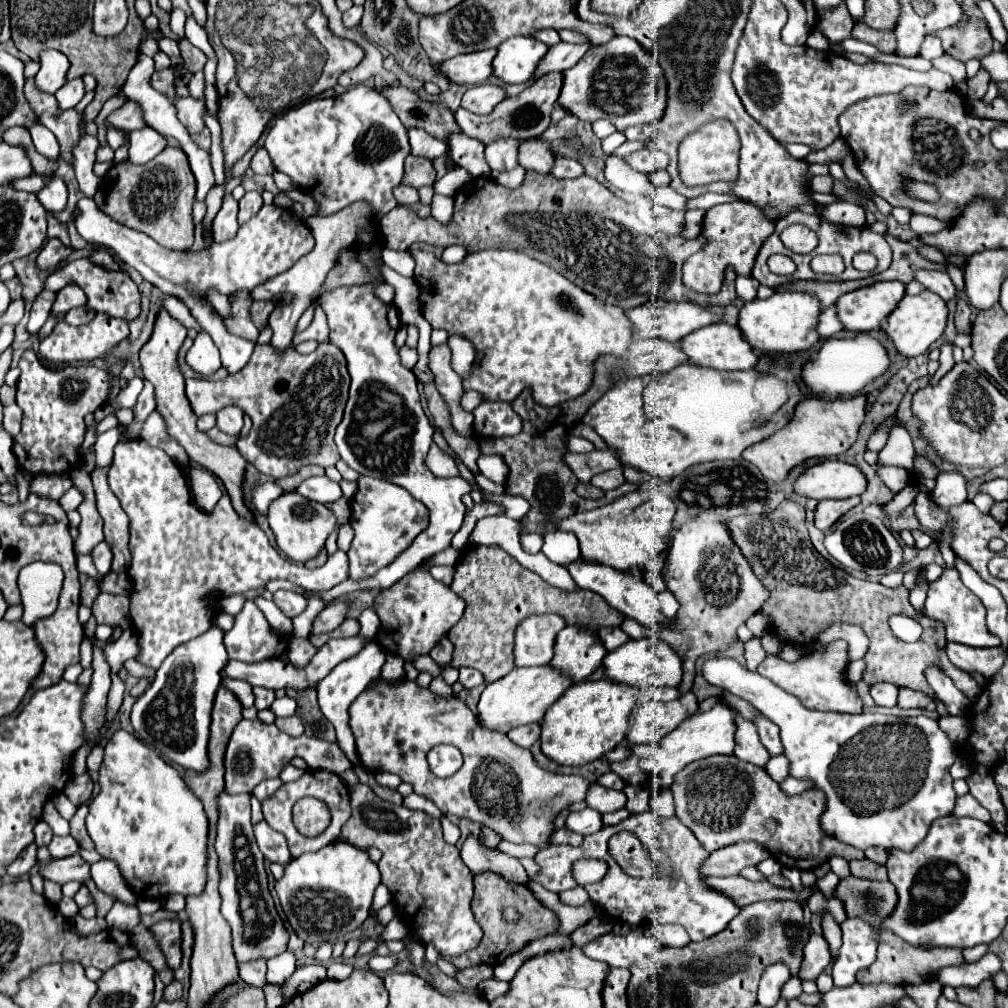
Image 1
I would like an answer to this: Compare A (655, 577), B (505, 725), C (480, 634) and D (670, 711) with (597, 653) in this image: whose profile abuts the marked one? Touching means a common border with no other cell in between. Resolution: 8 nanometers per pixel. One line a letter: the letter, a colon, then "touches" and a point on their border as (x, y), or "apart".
A: apart
B: touches (561, 673)
C: touches (580, 628)
D: apart

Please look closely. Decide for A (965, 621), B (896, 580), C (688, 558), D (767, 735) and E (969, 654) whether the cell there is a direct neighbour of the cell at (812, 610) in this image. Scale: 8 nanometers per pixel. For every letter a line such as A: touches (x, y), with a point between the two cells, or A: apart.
A: touches (937, 622)
B: touches (888, 587)
C: touches (748, 563)
D: apart
E: touches (953, 663)

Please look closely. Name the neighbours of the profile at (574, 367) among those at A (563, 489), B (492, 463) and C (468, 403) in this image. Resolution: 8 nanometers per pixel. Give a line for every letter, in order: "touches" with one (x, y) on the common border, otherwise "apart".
A: touches (567, 399)
B: apart
C: touches (476, 391)

